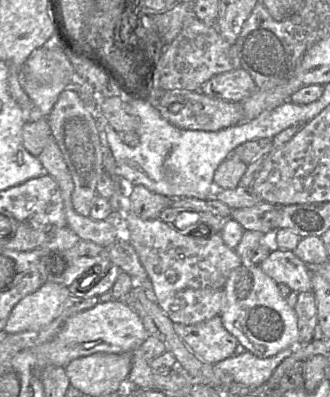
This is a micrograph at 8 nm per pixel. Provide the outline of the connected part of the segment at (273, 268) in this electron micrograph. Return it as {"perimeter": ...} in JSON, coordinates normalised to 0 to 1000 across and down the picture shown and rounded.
{"perimeter":[[[842,625],[782,668],[839,715],[867,715],[885,733],[906,738],[945,733],[939,673],[888,632]]]}

